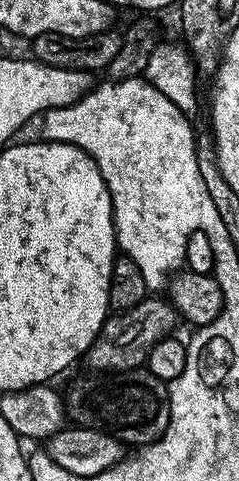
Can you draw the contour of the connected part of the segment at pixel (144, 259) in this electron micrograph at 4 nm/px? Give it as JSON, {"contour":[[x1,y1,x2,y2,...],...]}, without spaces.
{"contour":[[157,44,150,55,150,63,144,68,147,79,135,77,112,81,108,85,97,84,74,104,49,109,42,117,45,142,60,141,63,145,73,145,94,159,112,200,112,221,116,224,119,252,142,271,142,279,146,279,149,291,163,290,169,276,184,265,186,239,196,233,196,221,200,221,200,217,218,216,218,210,206,191,206,183,202,183,202,171,198,171,194,125,184,114,196,105,198,74,188,50,176,45]]}

